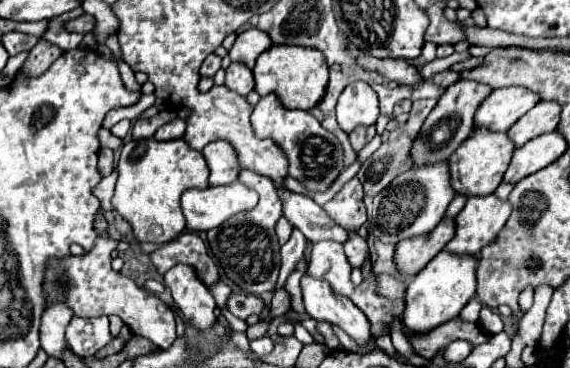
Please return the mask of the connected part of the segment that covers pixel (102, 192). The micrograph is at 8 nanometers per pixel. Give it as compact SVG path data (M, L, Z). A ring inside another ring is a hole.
M118 169L106 177L103 177L101 182L93 189L93 195L97 197L101 203L101 207L106 211L113 210L111 199L114 194L114 187L118 177Z

